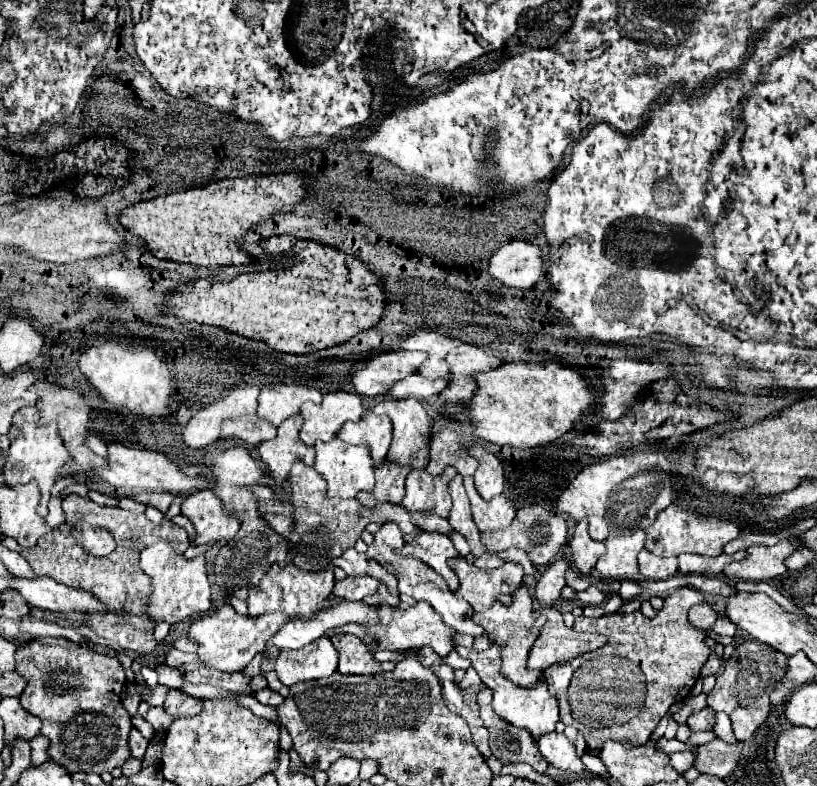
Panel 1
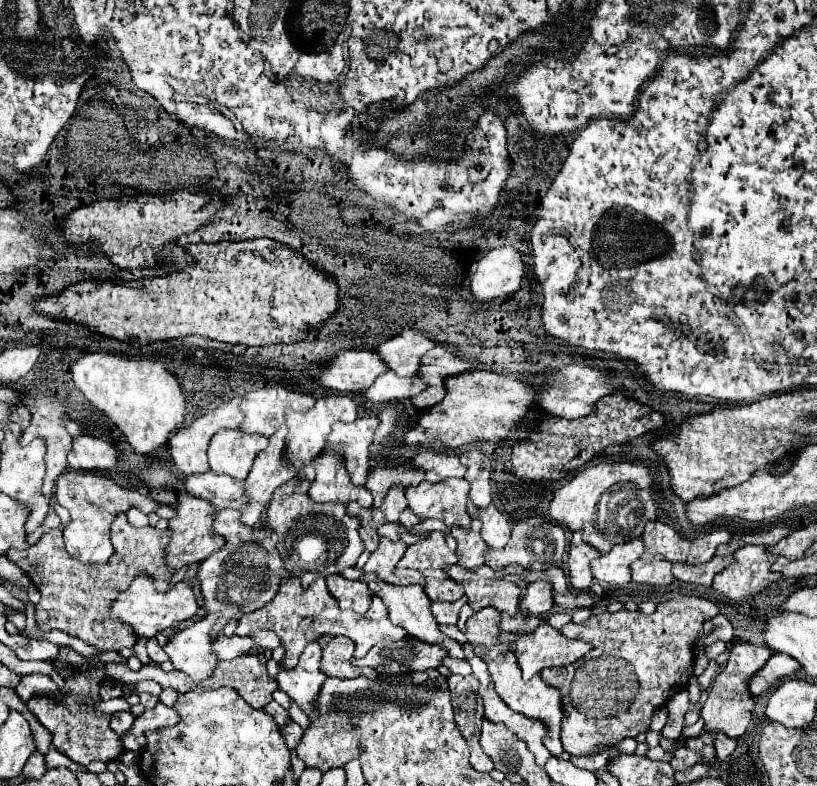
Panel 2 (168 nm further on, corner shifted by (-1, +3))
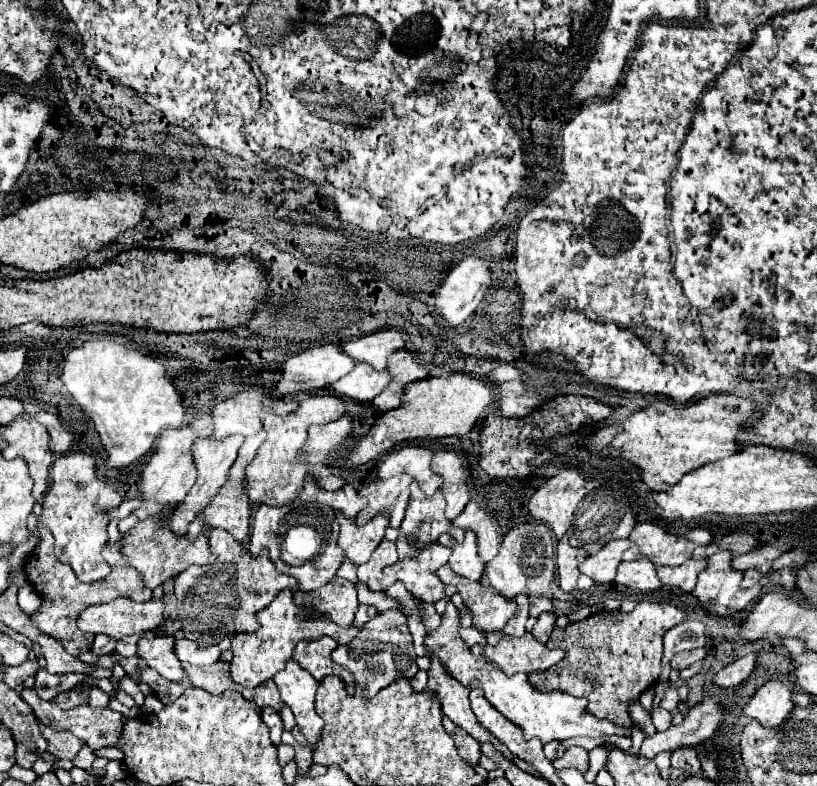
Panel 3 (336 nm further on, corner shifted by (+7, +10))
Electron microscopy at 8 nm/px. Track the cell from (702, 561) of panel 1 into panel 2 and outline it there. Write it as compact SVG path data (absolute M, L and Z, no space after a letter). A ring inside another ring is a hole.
M713 557L711 561L703 565L685 565L685 563L673 563L673 577L683 583L693 583L701 587L711 587L713 577L721 573L727 565L733 563L733 557Z

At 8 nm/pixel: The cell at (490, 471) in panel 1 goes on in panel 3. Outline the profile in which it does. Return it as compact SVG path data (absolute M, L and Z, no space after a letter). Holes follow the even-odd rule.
M437 452L433 458L433 470L445 478L443 492L447 500L447 518L457 518L471 500L469 486L467 486L467 472L463 466L463 456L459 452Z

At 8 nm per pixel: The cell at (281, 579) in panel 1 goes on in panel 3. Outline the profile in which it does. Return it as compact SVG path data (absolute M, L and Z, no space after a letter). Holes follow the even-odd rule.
M289 588L281 590L267 608L259 610L255 614L255 620L261 624L257 632L251 632L251 634L239 632L231 638L231 650L235 654L231 660L231 674L233 674L233 680L239 682L241 686L257 686L273 678L277 672L281 672L285 668L285 662L291 658L299 640L331 636L339 644L349 644L361 632L361 628L357 626L343 628L335 624L331 618L325 618L325 614L317 618L317 612L309 606L295 606L293 592Z

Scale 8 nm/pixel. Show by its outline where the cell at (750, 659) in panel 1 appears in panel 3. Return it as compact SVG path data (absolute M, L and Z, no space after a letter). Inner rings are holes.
M709 696L703 702L695 704L679 726L671 726L665 732L647 736L641 746L643 758L655 758L663 750L675 750L681 746L697 746L703 740L711 738L723 720L723 708L717 698Z

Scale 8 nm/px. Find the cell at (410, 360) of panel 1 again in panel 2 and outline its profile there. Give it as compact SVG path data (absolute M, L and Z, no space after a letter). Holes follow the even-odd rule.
M343 351L321 371L317 385L335 393L361 393L377 375L383 375L387 365L375 351Z

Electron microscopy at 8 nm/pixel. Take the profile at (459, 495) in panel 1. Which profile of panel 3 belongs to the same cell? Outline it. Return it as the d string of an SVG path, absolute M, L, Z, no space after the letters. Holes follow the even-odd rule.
M465 530L465 540L455 542L449 534L443 534L439 538L441 544L451 546L451 558L449 566L459 574L469 580L479 580L485 568L485 562L479 556L479 546L477 546L477 534L473 530Z

